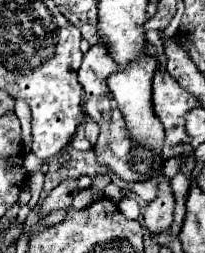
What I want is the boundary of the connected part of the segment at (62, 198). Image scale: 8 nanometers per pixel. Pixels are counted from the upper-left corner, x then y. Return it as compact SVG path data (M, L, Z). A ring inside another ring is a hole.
M67 179L63 181L57 189L51 191L51 195L43 201L43 207L41 207L41 213L39 217L47 217L51 211L55 209L65 209L71 205L73 197L79 193L79 187L77 187L77 179Z

